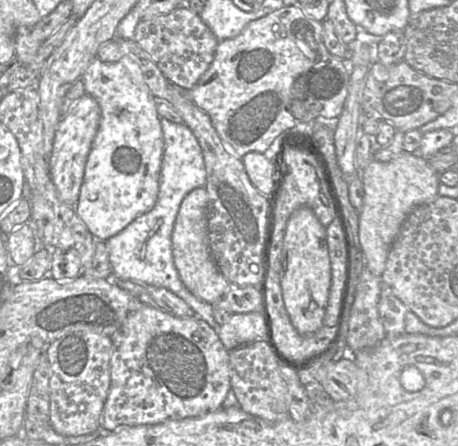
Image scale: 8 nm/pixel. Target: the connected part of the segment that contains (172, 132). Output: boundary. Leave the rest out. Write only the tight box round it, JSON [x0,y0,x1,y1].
[106,118,220,333]

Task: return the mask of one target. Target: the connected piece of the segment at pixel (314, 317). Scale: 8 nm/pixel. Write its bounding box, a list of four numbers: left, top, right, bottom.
[281,207,331,335]

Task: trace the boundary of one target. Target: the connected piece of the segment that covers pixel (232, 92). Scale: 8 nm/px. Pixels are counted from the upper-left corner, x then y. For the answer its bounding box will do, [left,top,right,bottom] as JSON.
[188,6,351,158]

